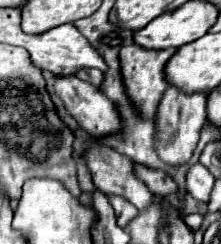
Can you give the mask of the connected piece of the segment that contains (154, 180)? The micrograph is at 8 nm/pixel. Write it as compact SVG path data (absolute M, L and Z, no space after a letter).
M136 166L136 174L140 174L142 182L148 184L152 192L160 196L164 194L164 198L180 194L178 184L172 178L168 178L168 174L164 174L162 170L144 170L144 166Z

